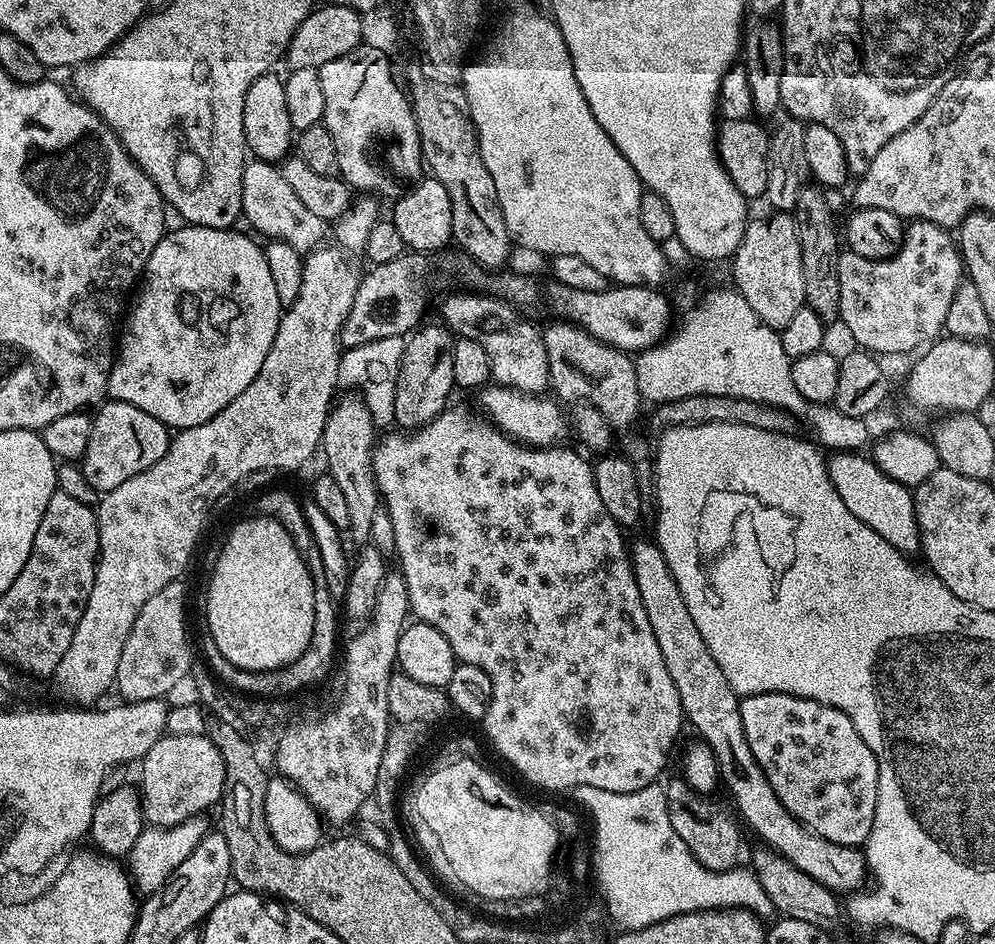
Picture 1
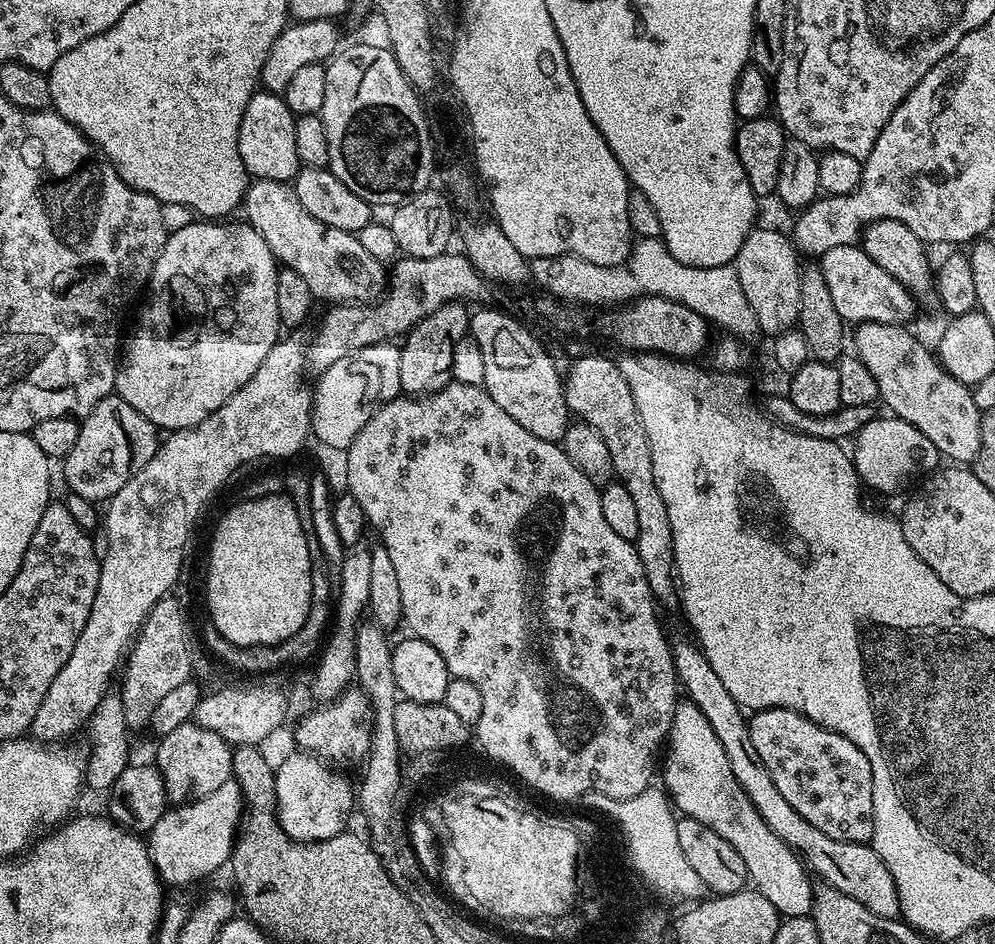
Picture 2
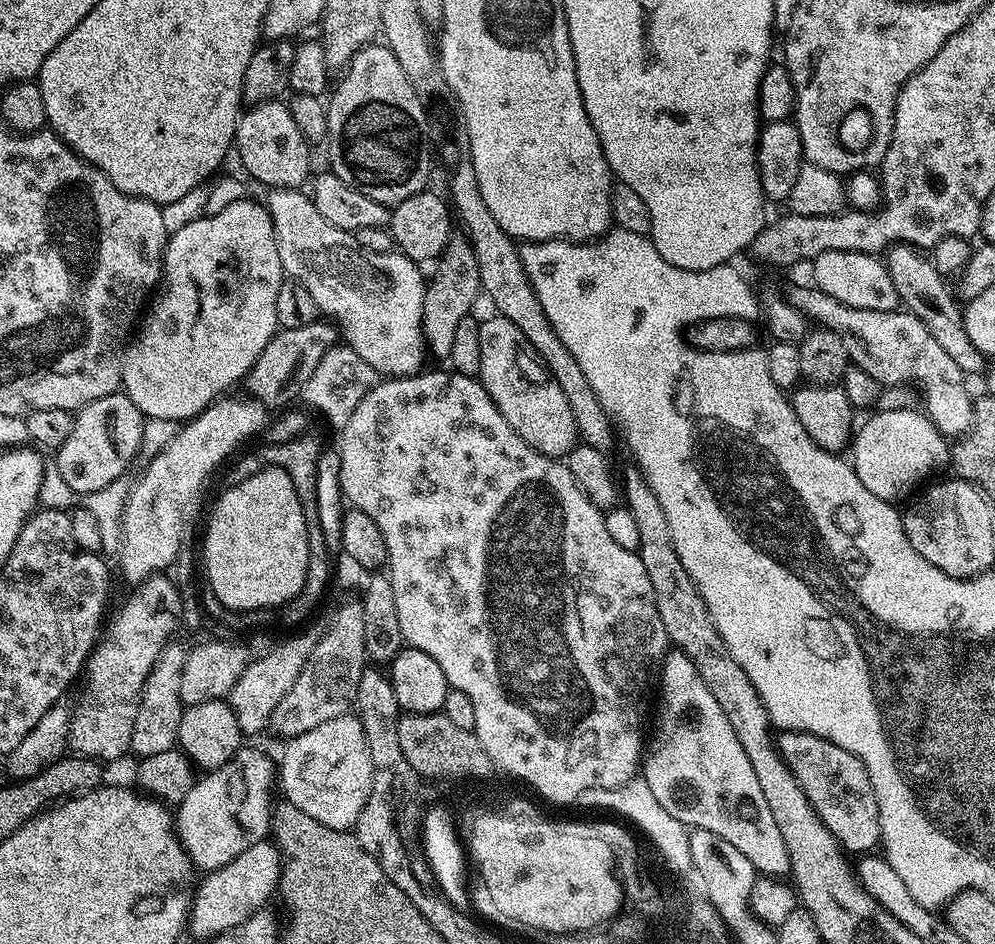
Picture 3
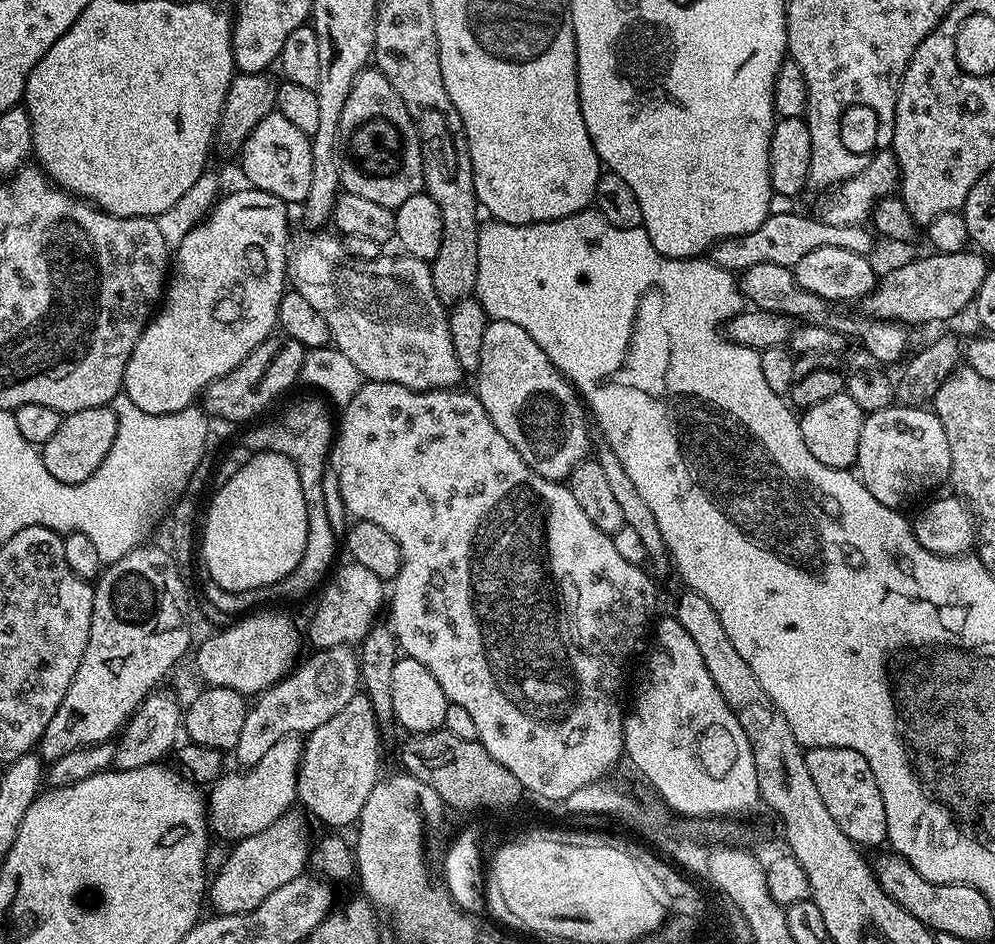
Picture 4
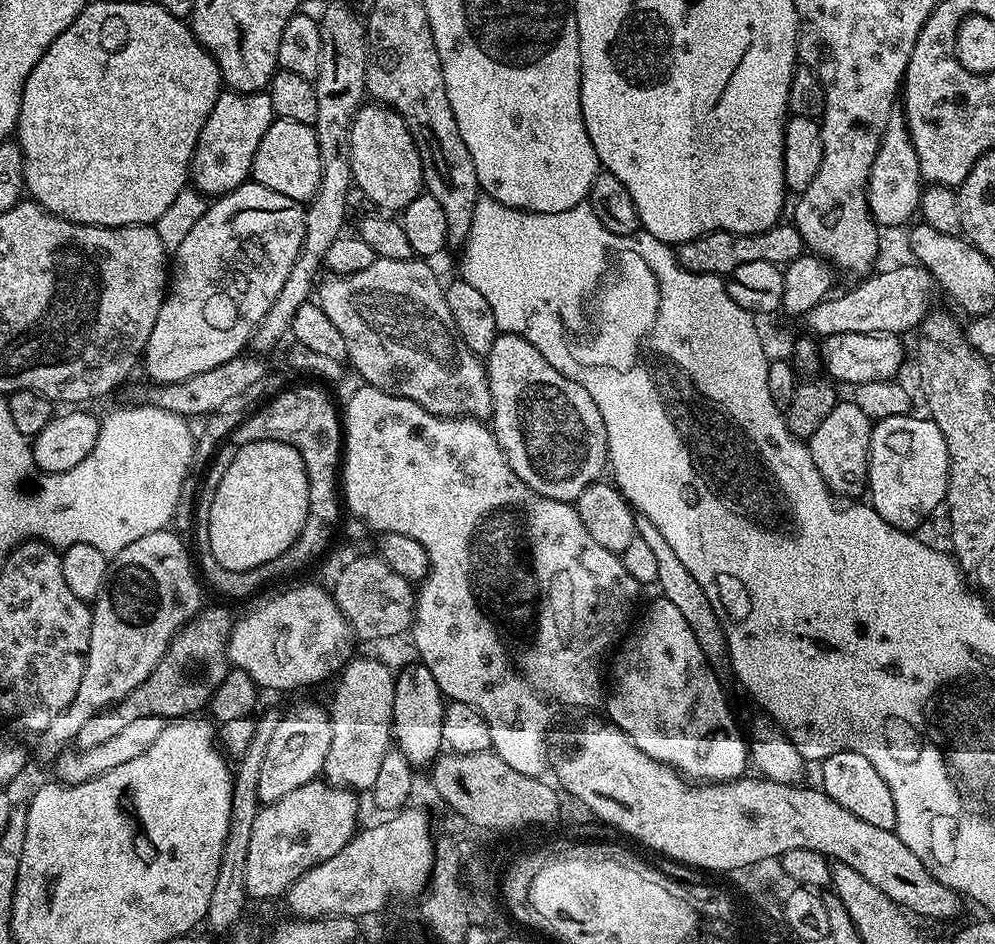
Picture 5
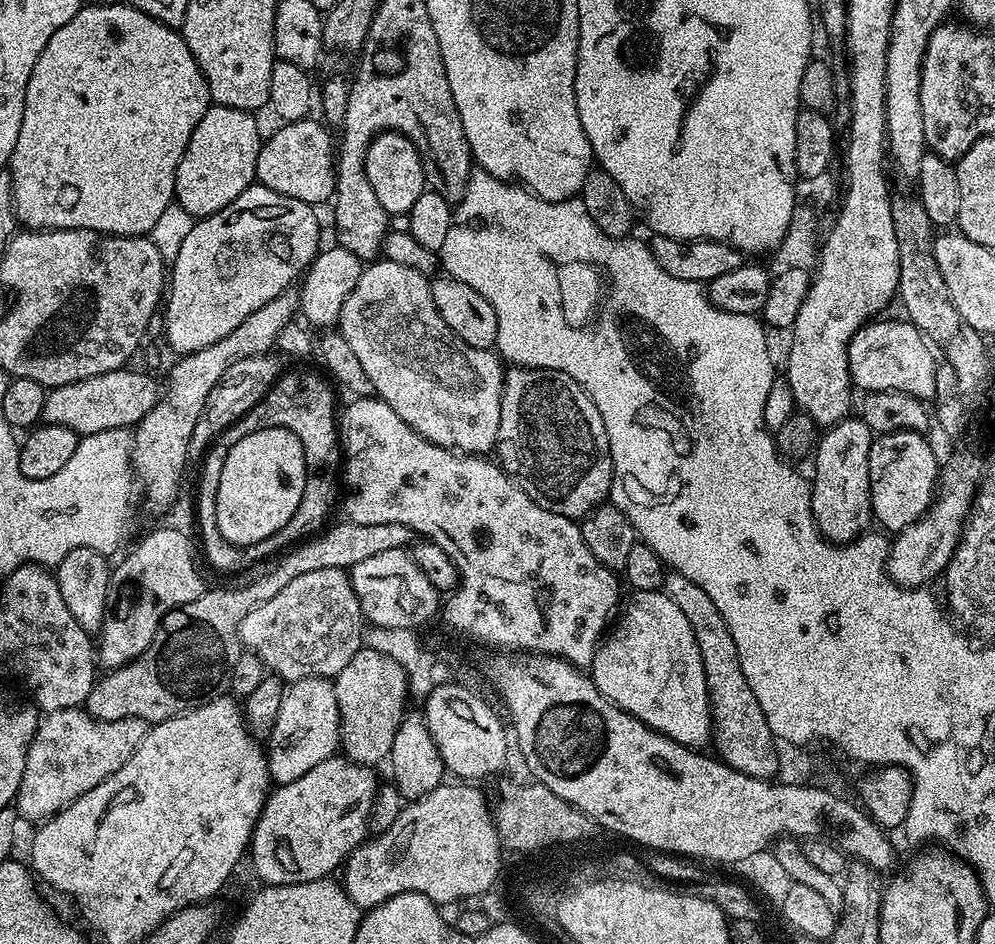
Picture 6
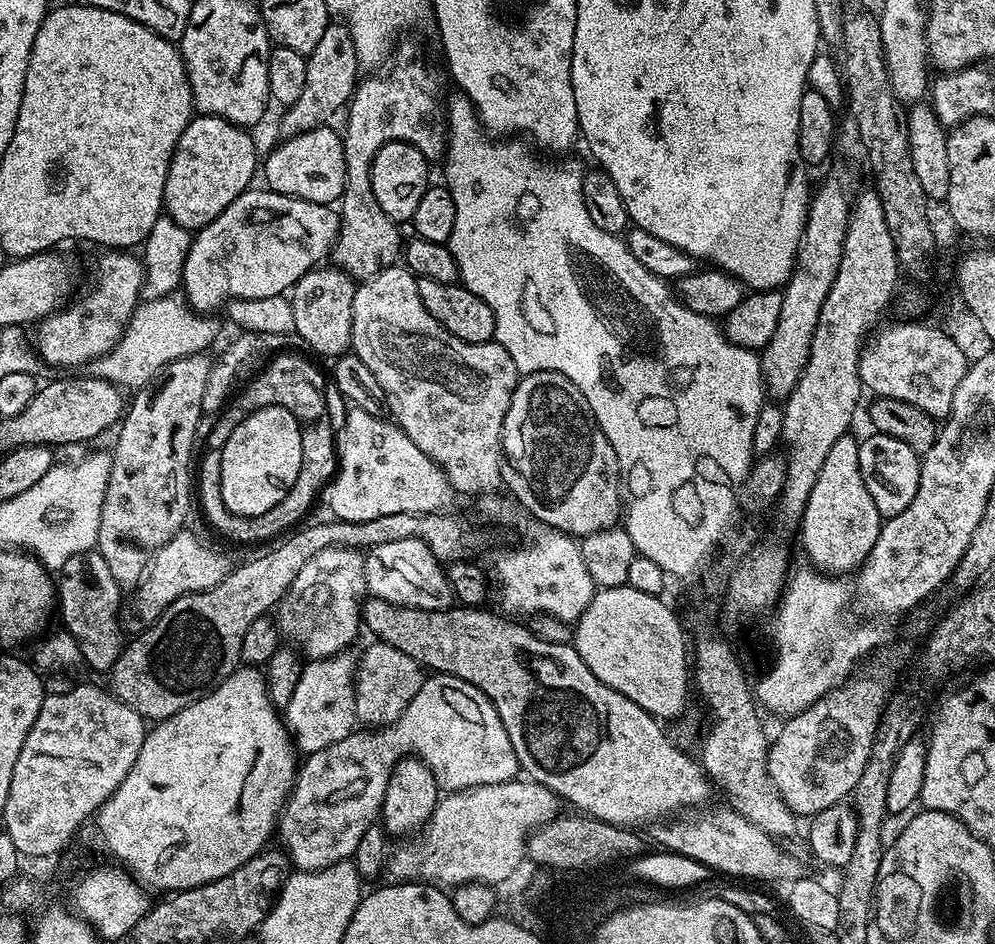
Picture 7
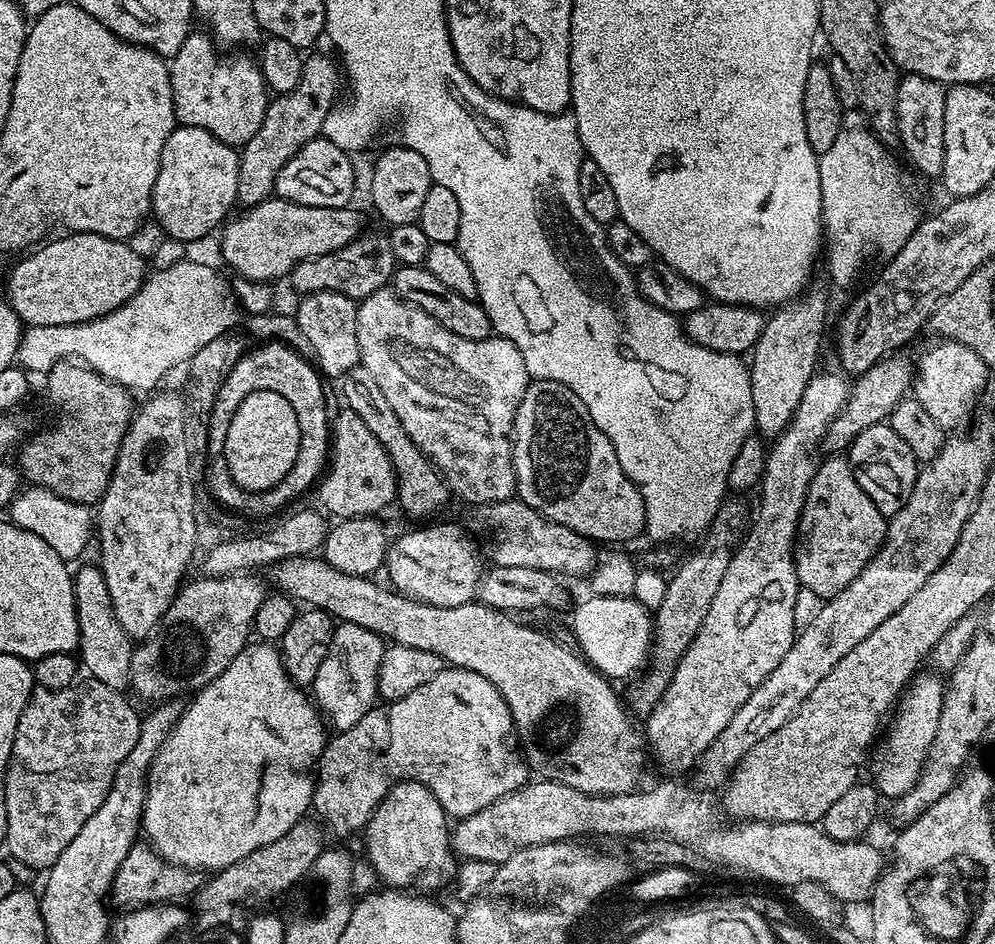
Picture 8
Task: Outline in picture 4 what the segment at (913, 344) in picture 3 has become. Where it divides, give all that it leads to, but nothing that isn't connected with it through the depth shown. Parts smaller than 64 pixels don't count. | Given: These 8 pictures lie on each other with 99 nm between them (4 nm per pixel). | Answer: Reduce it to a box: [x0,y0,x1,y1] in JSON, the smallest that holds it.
[738,266,909,366]

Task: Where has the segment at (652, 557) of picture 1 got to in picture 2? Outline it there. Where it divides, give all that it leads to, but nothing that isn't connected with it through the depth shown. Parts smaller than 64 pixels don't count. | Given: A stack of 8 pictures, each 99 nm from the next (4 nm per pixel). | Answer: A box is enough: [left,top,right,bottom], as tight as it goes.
[671,644,901,919]

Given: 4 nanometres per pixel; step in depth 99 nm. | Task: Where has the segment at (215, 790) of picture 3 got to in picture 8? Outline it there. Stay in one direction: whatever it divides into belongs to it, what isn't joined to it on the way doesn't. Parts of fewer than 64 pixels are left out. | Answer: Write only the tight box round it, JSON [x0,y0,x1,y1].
[310,623,386,732]

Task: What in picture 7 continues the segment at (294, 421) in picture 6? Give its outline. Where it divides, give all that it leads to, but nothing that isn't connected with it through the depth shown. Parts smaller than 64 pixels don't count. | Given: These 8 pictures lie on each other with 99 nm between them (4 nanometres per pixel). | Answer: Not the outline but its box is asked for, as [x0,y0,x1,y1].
[198,355,338,544]

